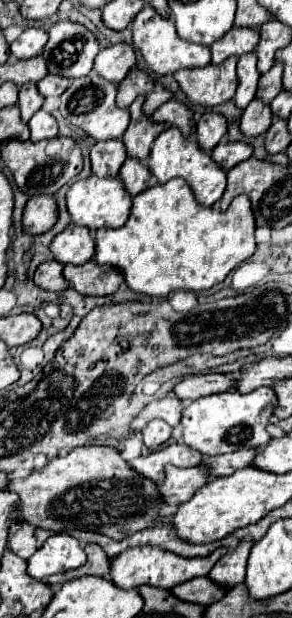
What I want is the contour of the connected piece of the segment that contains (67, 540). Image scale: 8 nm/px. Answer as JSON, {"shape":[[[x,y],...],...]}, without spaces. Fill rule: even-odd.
{"shape":[[[64,533],[50,535],[46,543],[28,559],[28,575],[44,581],[54,573],[64,573],[84,565],[86,553],[80,543]]]}

